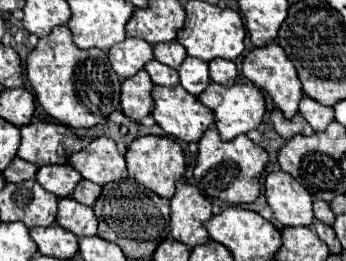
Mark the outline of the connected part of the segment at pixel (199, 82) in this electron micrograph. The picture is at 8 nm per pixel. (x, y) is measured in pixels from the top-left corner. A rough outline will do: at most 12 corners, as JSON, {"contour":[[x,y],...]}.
{"contour":[[188,56],[180,86],[198,96],[210,84],[208,64]]}

